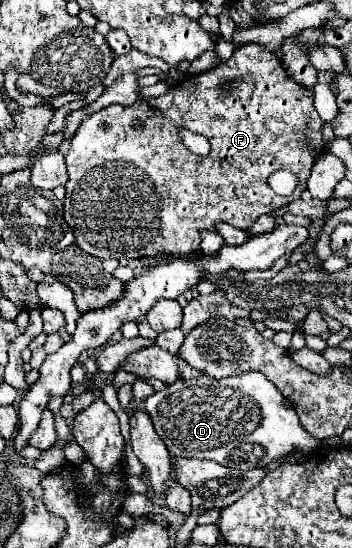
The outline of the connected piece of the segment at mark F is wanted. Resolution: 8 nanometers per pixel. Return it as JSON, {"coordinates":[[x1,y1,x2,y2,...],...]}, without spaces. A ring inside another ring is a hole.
{"coordinates":[[246,43,238,47,226,63,186,77,160,97,138,101,130,107,110,105,84,119,66,153,68,183,64,219,76,235,76,245,98,259,140,259,162,253,196,253,200,249,200,229,212,231,220,221,248,229,260,215,300,199,312,165,326,151,322,139,324,123,326,121,322,121,314,109,314,91,296,83,272,51,266,51,266,47,258,43],[226,81,230,81,230,89,220,91],[152,107,158,107,160,113,154,113],[134,119,140,119,144,129,134,131],[178,125,208,137,210,153,200,157,184,147,178,135],[278,169,290,169,300,179,298,187,288,197,276,195,266,181,268,175]]}

